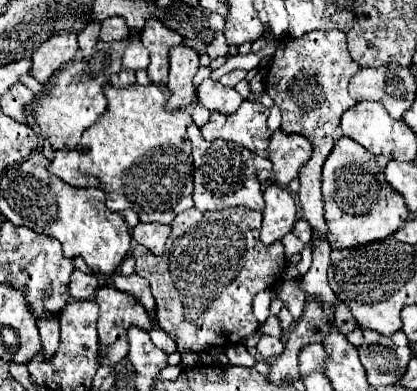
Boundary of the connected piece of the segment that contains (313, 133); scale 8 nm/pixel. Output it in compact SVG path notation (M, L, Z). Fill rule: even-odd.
M329 30L329 32L309 32L301 38L281 38L277 42L277 52L271 58L271 66L265 78L265 92L273 98L273 102L281 108L281 128L283 132L301 134L311 140L313 156L301 170L301 188L299 200L305 214L305 220L313 228L313 238L323 240L327 238L327 224L323 220L323 200L321 200L321 168L325 158L329 156L335 142L343 136L339 128L339 120L343 112L355 106L355 100L347 92L347 84L351 76L359 72L359 64L347 52L347 40L343 32Z

